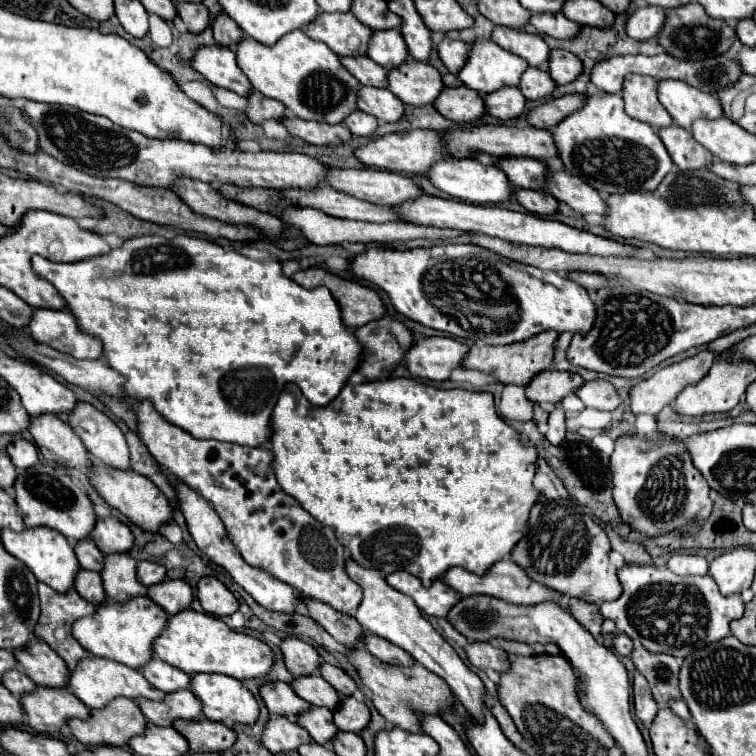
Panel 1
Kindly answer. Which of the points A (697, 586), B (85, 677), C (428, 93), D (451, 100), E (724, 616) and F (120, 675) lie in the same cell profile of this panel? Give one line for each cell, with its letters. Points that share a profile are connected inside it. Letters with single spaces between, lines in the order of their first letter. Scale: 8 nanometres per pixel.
A E
B F
C
D

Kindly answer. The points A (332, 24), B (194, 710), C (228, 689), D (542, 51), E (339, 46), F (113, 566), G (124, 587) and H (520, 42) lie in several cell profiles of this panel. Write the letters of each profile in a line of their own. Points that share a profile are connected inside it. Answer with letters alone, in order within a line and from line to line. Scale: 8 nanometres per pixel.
A E
B
C
D H
F G

